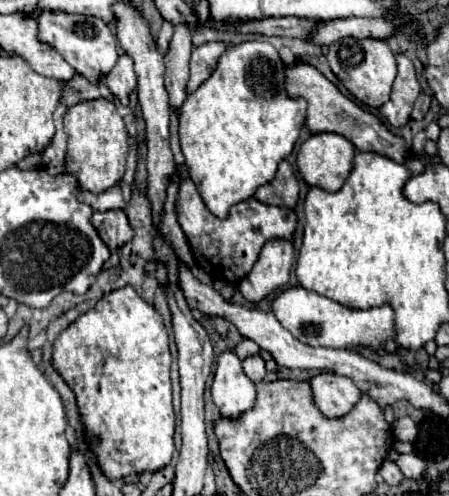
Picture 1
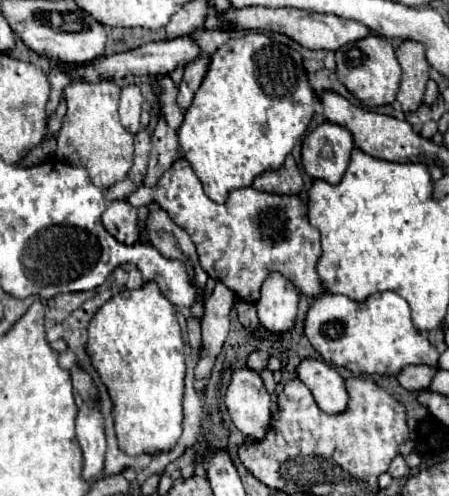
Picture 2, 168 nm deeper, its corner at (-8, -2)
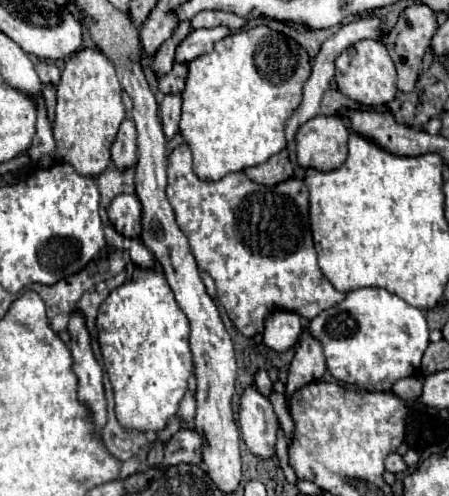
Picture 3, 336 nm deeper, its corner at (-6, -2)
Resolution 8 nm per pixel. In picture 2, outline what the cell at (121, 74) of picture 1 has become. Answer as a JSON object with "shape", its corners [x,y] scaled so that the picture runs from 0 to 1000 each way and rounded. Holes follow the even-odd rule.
{"shape":[[[281,171],[267,188],[267,240],[272,252],[303,268],[312,260],[312,224],[316,224],[316,188],[307,171]]]}

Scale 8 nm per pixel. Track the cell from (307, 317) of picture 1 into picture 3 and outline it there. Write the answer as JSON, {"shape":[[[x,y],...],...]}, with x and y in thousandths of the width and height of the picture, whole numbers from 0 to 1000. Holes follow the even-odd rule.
{"shape":[[[846,579],[780,587],[762,611],[690,647],[690,671],[717,692],[739,760],[815,788],[869,788],[882,768],[927,756],[958,692],[944,631]]]}

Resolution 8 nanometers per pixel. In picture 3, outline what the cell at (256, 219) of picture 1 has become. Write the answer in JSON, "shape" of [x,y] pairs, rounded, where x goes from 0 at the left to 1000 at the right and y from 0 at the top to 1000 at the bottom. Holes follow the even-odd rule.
{"shape":[[[414,288],[396,292],[396,296],[379,308],[379,317],[374,317],[374,341],[379,341],[374,397],[379,397],[379,409],[383,409],[388,429],[392,429],[392,450],[396,450],[396,458],[405,458],[405,466],[414,470],[419,490],[423,490],[423,506],[432,506],[432,522],[437,522],[441,538],[445,538],[450,546],[459,546],[459,550],[477,563],[481,587],[486,587],[486,607],[494,611],[494,619],[503,623],[508,639],[521,647],[521,655],[530,659],[530,667],[535,667],[539,675],[566,679],[570,671],[584,671],[592,643],[597,643],[597,639],[606,635],[606,627],[615,627],[615,623],[633,623],[633,627],[664,631],[668,639],[677,639],[677,643],[690,647],[690,643],[699,643],[708,631],[717,631],[722,623],[744,619],[748,611],[757,611],[757,607],[771,599],[771,591],[766,591],[766,587],[753,587],[753,583],[717,554],[717,546],[713,546],[713,538],[708,538],[708,518],[704,518],[704,502],[699,502],[699,490],[695,490],[690,442],[686,442],[686,381],[682,381],[682,373],[677,373],[673,361],[646,357],[646,361],[637,361],[637,365],[628,365],[628,369],[619,369],[619,373],[588,377],[588,373],[579,373],[579,369],[557,365],[543,349],[530,345],[530,349],[512,349],[512,353],[494,357],[490,365],[468,365],[468,369],[463,369],[463,365],[445,365],[441,353],[432,349],[432,341],[428,341],[428,308],[423,308],[423,300],[419,300]]]}

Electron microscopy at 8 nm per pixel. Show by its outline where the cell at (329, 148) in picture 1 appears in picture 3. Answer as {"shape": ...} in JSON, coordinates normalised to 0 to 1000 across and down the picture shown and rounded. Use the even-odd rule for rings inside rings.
{"shape":[[[704,232],[699,240],[682,244],[664,268],[659,268],[659,308],[664,308],[664,329],[686,341],[699,337],[708,345],[739,345],[753,341],[775,313],[775,260],[762,248],[762,236],[739,232]]]}

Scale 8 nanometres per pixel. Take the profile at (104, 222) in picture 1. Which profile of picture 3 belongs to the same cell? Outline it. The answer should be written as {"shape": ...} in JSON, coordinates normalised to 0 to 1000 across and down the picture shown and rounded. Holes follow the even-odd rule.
{"shape":[[[263,393],[241,421],[245,450],[276,478],[312,478],[316,466],[316,413],[303,393]]]}

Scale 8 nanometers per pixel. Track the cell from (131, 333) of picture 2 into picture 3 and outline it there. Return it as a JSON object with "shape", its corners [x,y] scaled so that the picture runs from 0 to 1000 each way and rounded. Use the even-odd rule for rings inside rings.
{"shape":[[[356,534],[339,542],[303,538],[294,563],[258,579],[223,615],[214,663],[218,663],[218,692],[227,700],[232,740],[254,780],[258,845],[281,865],[361,869],[370,861],[370,849],[392,837],[396,817],[419,784],[419,764],[432,752],[432,728],[428,728],[428,708],[419,692],[423,651],[414,635],[401,627],[388,603],[388,591],[379,575],[370,571],[361,538]]]}

